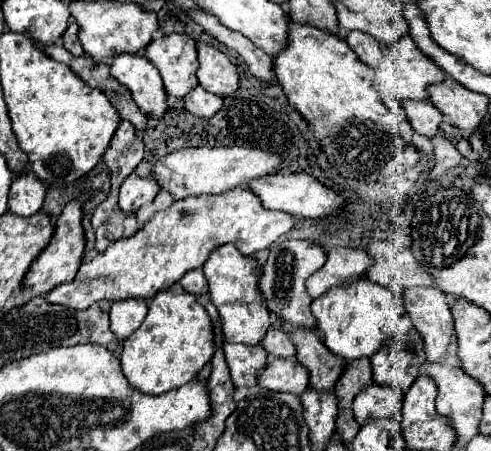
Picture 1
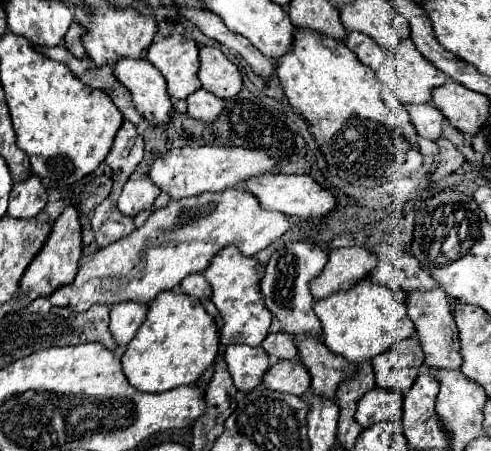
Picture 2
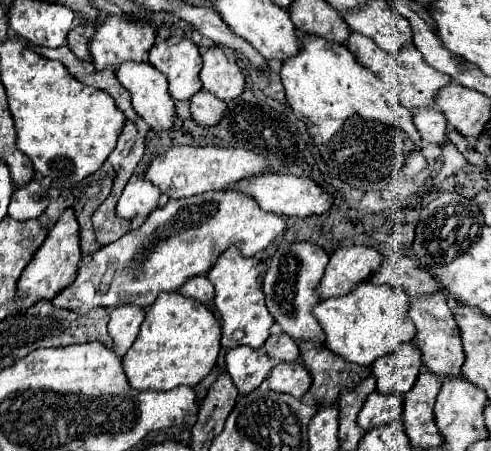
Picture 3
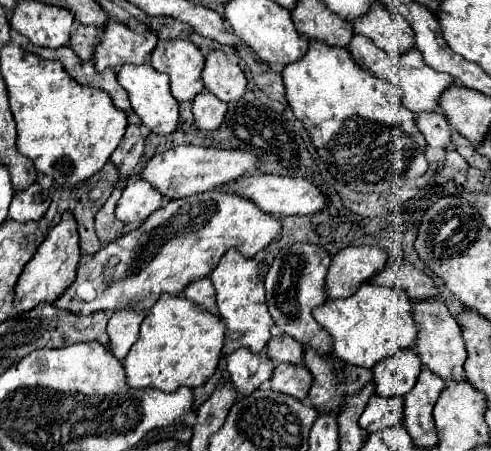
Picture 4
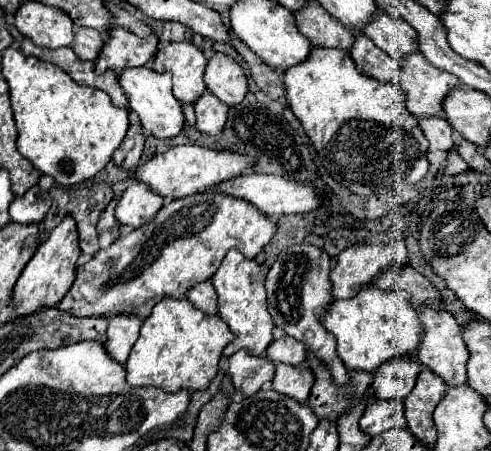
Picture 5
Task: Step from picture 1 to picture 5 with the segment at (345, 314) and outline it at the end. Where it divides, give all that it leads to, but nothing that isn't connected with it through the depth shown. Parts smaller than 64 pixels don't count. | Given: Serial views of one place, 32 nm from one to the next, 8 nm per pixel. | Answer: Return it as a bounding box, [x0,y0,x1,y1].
[322,288,422,372]

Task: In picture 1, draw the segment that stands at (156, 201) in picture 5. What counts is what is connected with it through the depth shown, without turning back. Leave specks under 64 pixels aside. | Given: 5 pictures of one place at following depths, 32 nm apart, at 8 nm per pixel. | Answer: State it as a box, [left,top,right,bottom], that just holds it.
[118,174,160,214]

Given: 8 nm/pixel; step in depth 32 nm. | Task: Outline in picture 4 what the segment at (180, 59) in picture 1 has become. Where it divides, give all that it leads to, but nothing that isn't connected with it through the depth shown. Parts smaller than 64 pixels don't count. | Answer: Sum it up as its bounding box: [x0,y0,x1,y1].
[150,40,204,102]

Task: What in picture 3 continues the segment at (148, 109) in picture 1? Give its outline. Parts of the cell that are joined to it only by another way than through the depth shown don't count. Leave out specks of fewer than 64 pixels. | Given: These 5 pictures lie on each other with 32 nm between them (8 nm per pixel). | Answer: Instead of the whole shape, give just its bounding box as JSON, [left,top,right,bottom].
[116,64,176,130]

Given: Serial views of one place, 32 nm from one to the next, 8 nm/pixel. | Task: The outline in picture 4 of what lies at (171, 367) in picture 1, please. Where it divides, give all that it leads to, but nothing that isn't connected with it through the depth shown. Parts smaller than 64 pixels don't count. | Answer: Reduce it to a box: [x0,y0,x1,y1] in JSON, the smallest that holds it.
[124,280,228,392]

